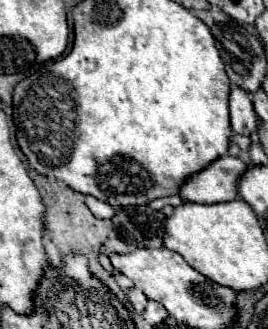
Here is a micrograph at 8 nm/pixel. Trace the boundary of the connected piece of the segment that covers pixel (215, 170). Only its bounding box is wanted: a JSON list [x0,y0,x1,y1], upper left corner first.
[177,155,247,203]

